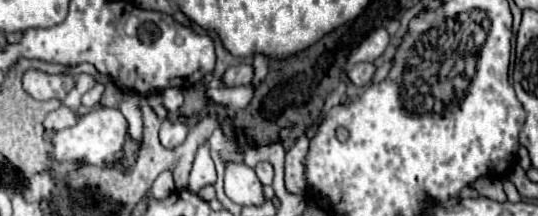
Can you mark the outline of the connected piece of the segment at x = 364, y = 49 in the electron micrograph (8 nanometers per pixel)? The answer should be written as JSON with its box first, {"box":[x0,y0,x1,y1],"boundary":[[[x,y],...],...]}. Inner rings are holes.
{"box":[349,28,389,64],"boundary":[[[377,28],[375,32],[371,32],[349,56],[349,62],[351,64],[359,64],[359,62],[375,62],[383,52],[385,48],[389,46],[389,32],[385,28]]]}

